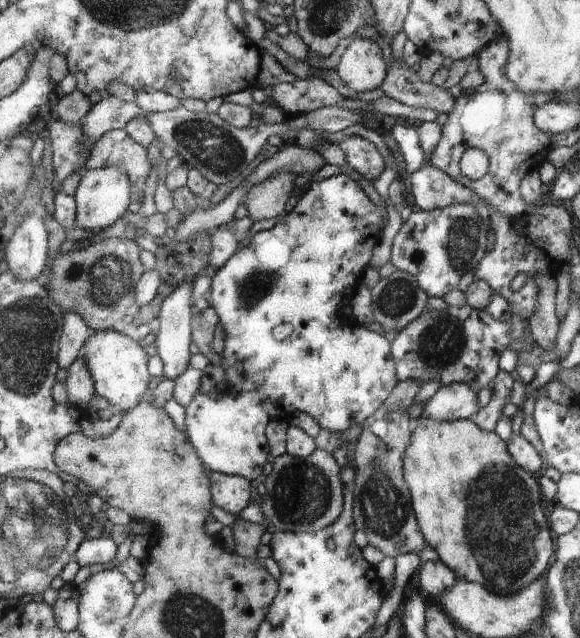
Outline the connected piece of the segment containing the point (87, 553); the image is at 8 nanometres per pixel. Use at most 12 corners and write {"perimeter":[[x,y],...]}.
{"perimeter":[[95,532],[75,559],[82,567],[118,556],[112,533]]}

